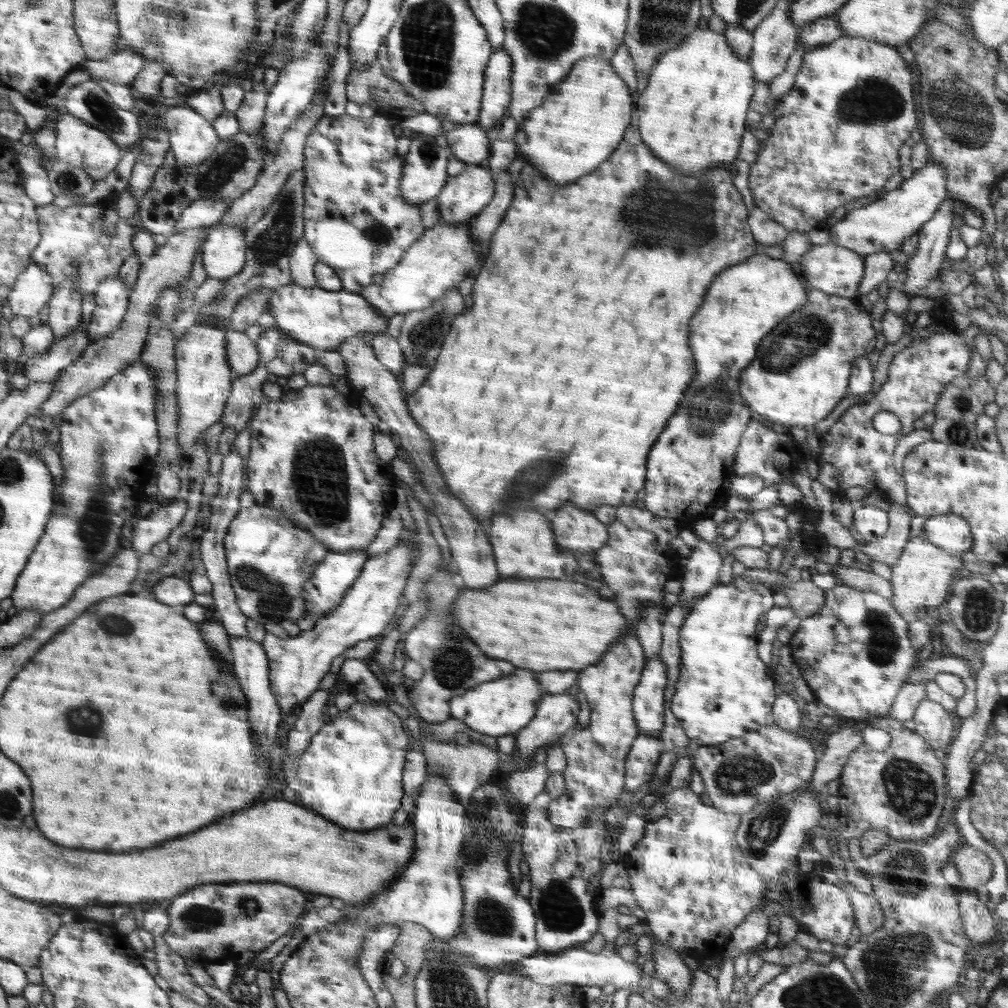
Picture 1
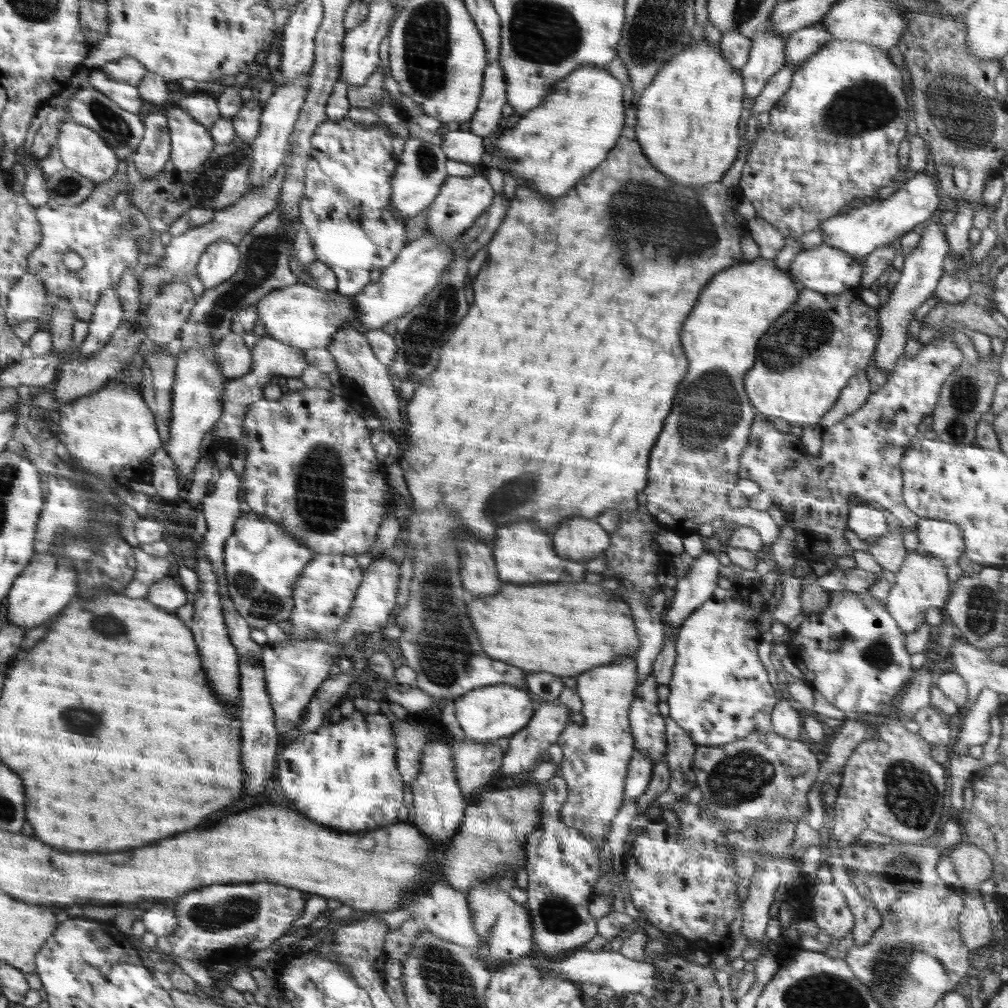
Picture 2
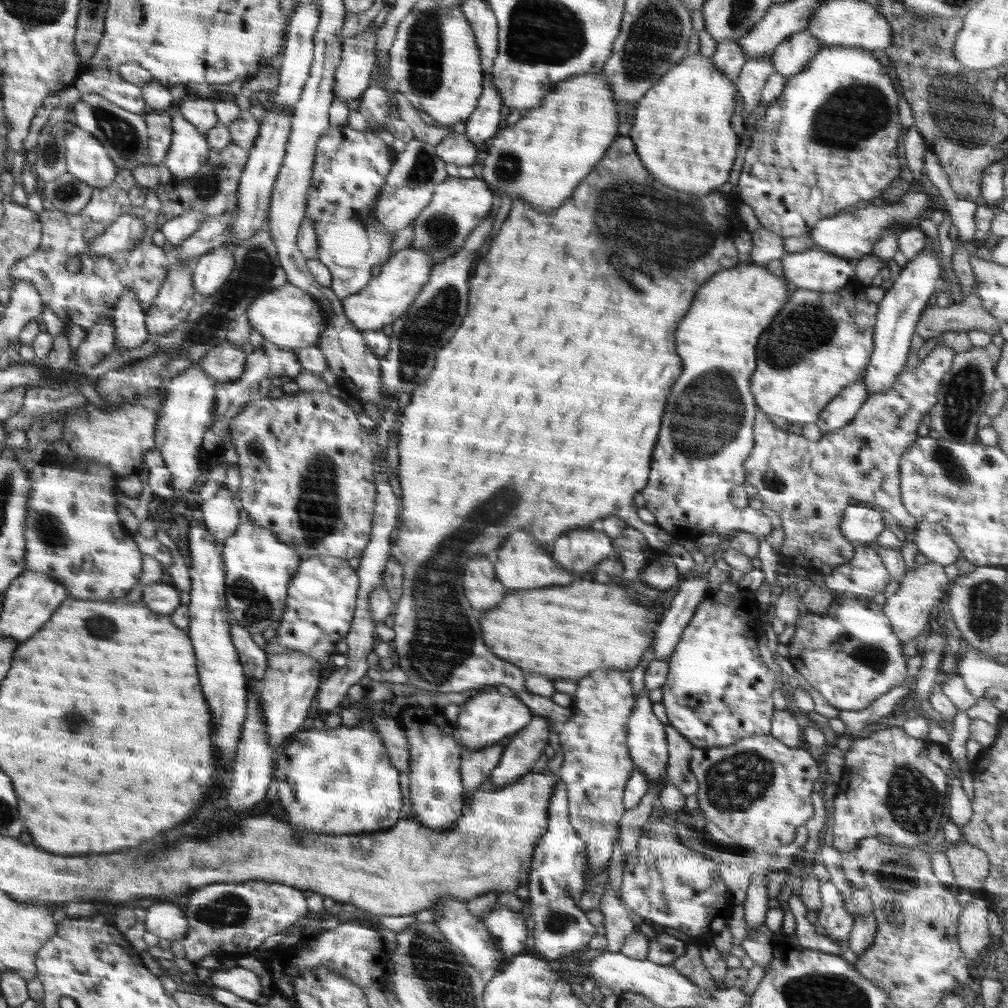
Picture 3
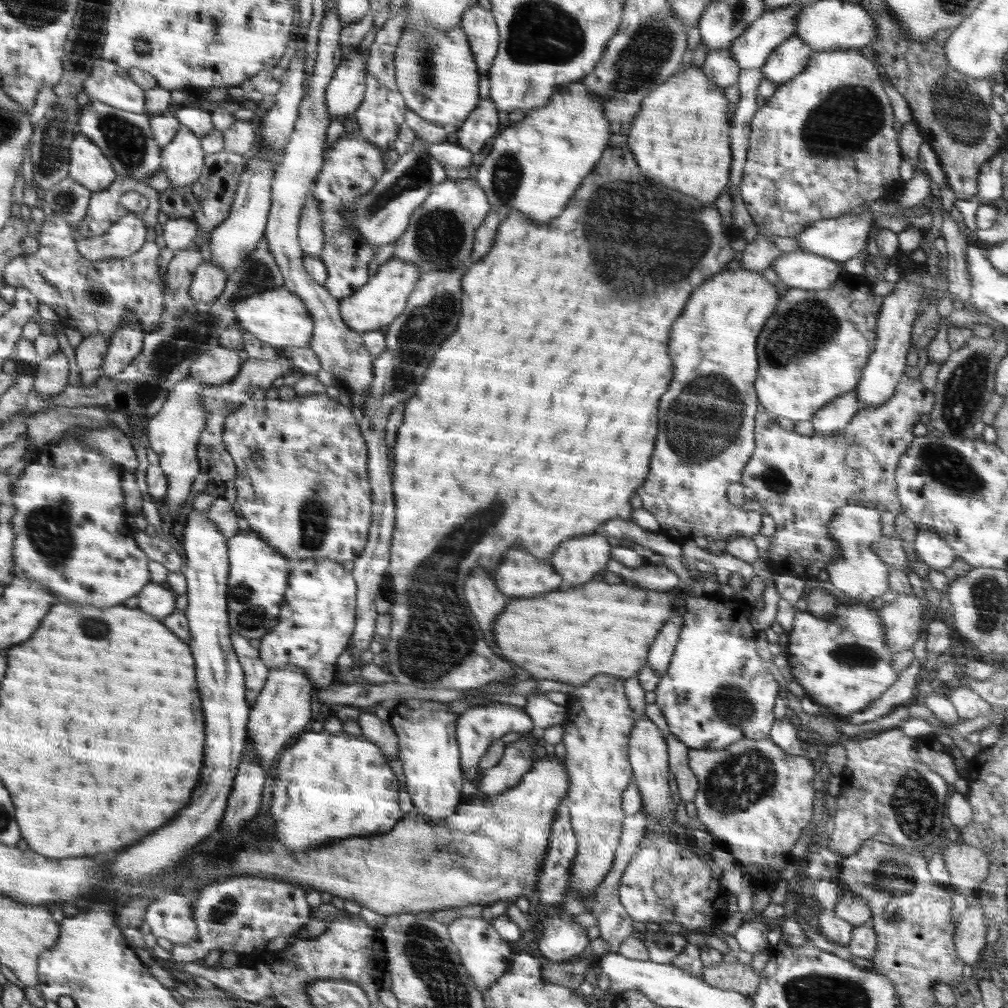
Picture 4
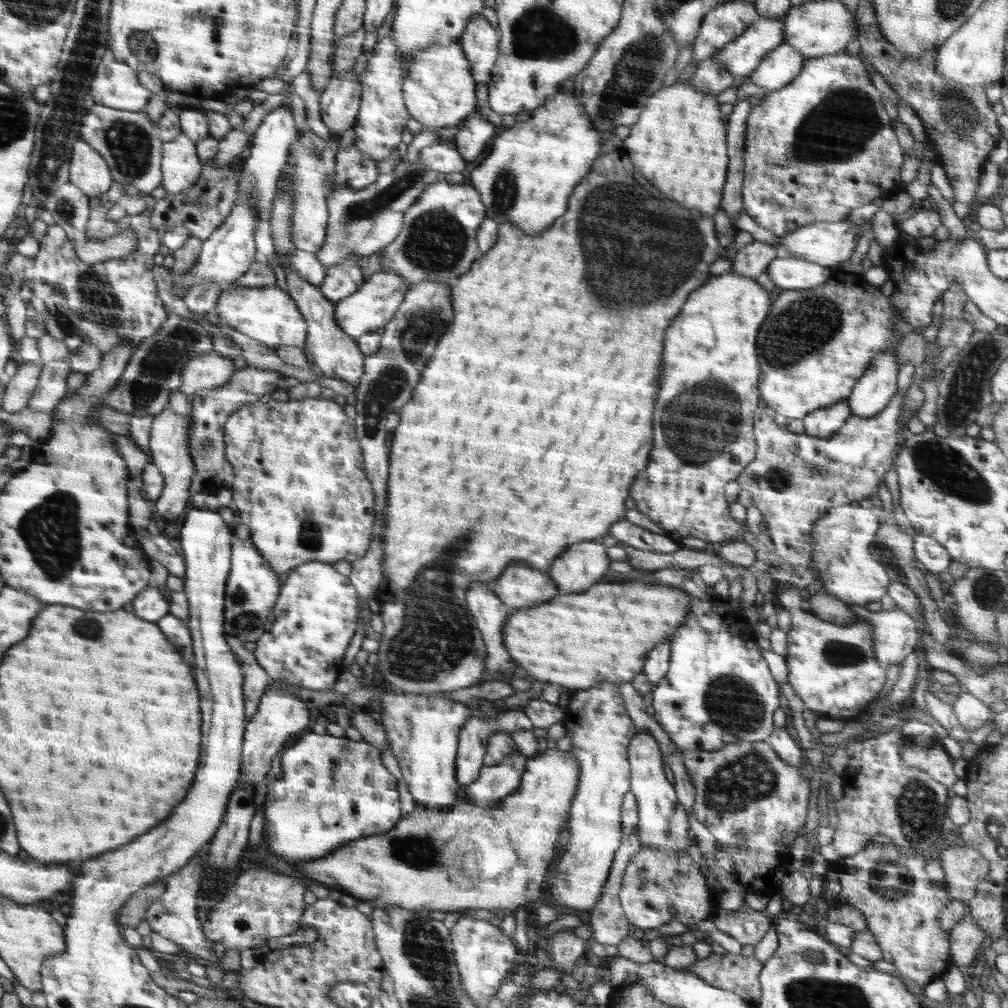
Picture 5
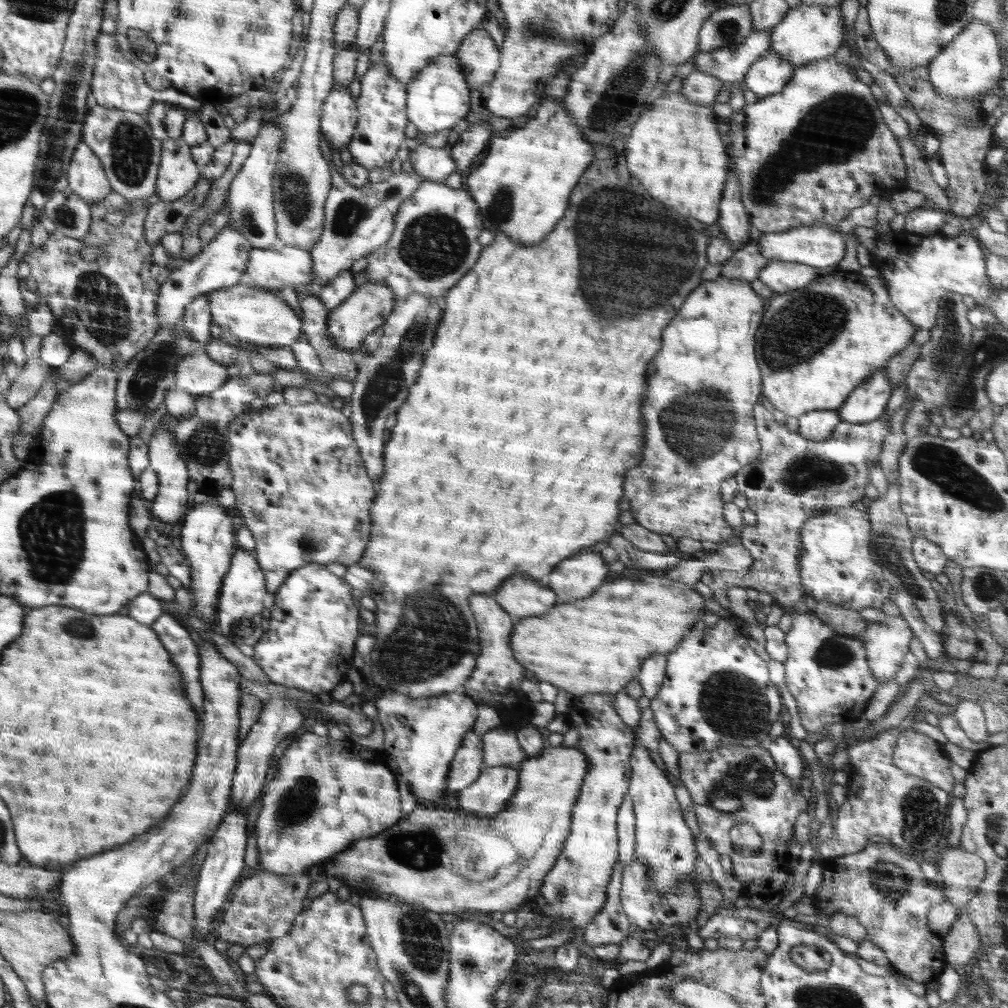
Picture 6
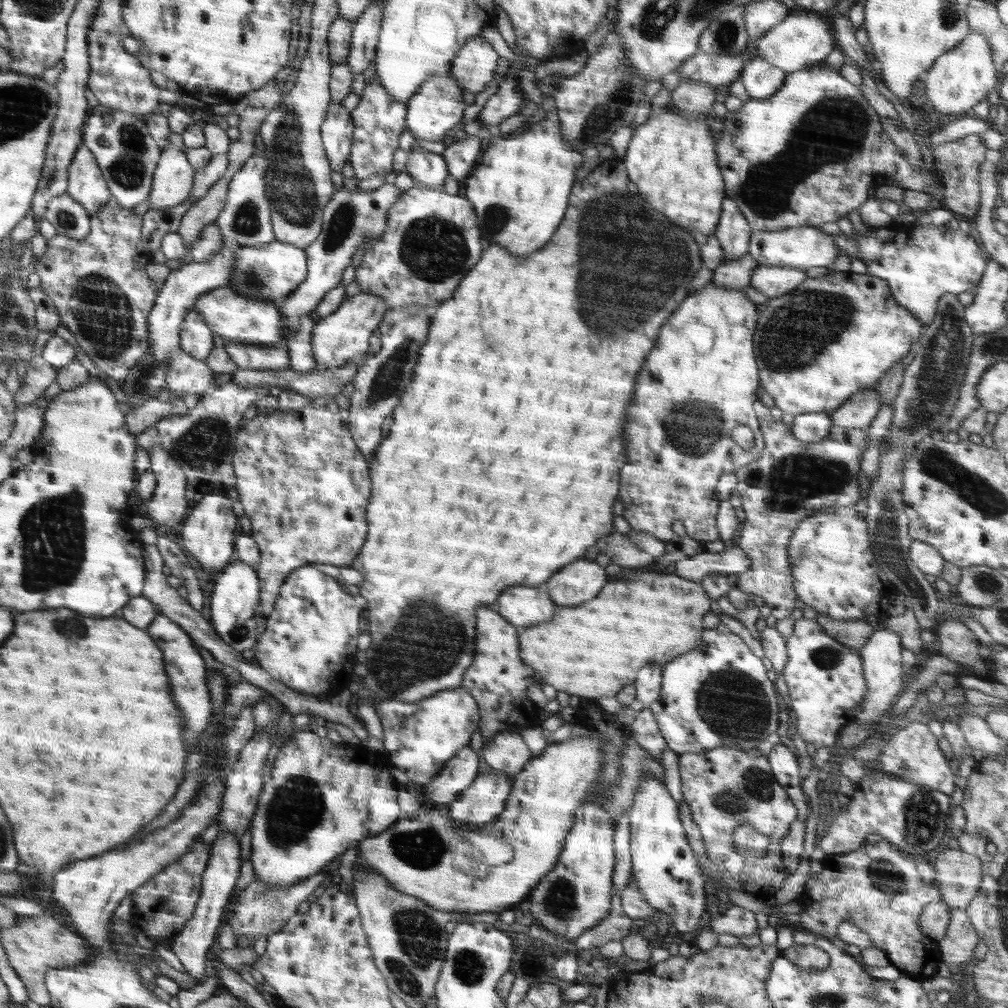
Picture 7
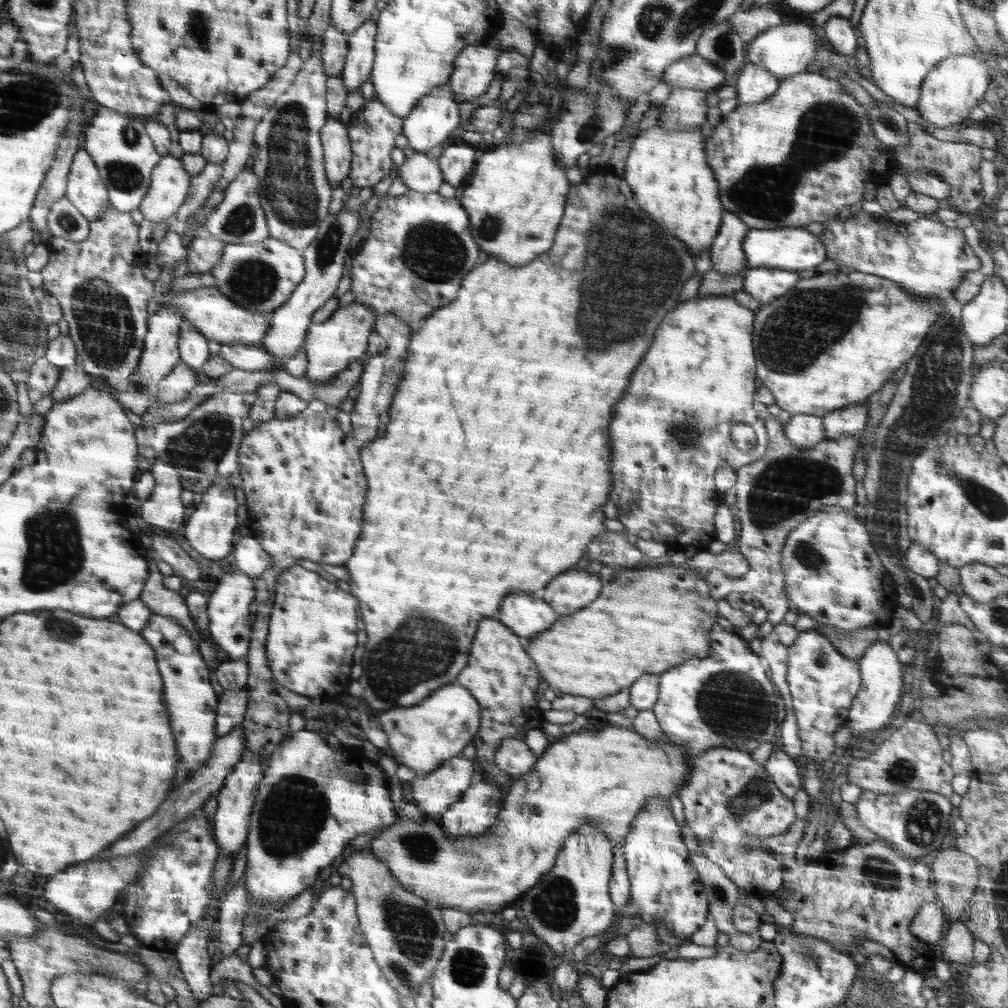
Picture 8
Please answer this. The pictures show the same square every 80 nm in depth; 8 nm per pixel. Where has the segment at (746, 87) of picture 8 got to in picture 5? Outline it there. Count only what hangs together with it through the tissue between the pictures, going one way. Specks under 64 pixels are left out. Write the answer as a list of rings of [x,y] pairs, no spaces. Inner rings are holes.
[[[782,42],[749,74],[749,81],[771,93],[786,86],[802,70],[805,60],[795,48]]]

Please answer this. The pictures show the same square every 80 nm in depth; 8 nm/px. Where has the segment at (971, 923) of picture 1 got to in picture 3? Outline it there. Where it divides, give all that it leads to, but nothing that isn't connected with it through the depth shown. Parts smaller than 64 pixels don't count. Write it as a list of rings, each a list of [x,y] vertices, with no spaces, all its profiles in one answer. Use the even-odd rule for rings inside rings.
[[[975,897],[963,906],[957,926],[957,939],[966,959],[972,962],[990,942],[988,929],[989,906],[980,897]]]

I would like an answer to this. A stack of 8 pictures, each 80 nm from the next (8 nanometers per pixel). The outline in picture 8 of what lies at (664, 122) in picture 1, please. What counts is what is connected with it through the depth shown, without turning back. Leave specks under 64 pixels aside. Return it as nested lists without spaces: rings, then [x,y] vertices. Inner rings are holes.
[[[659,124],[650,129],[642,130],[640,135],[634,137],[632,146],[626,160],[624,180],[632,189],[640,211],[644,210],[650,215],[654,223],[658,223],[668,235],[680,239],[687,246],[687,250],[694,254],[694,258],[704,250],[712,247],[720,224],[724,209],[718,195],[719,186],[715,174],[708,166],[705,158],[704,143],[700,126],[688,130],[664,130]]]

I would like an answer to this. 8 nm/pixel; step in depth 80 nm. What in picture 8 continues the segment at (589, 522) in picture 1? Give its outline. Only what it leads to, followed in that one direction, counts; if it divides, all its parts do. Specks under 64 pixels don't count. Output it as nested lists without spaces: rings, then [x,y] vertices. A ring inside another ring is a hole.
[[[576,565],[574,568],[571,568],[566,573],[562,573],[556,577],[554,577],[545,587],[544,592],[540,592],[540,594],[544,594],[542,598],[544,598],[544,602],[548,602],[558,614],[574,614],[576,610],[580,610],[580,608],[584,608],[584,606],[588,606],[592,600],[596,600],[596,596],[600,594],[600,590],[602,590],[602,581],[600,580],[599,574],[589,573],[587,567],[578,568]]]

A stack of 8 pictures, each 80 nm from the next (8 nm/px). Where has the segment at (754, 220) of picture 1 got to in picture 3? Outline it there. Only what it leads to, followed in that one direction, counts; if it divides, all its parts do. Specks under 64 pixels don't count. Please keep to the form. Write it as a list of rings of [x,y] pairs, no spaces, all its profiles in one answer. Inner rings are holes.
[[[764,227],[755,230],[752,233],[751,264],[766,266],[771,260],[782,259],[788,253],[783,249],[783,239]]]

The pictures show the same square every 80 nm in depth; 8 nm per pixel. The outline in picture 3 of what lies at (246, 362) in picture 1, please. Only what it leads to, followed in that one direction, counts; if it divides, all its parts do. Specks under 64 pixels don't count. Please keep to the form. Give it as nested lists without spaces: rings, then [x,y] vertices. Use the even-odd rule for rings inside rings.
[[[224,340],[199,360],[201,369],[218,383],[237,379],[245,369],[247,355],[242,348]]]

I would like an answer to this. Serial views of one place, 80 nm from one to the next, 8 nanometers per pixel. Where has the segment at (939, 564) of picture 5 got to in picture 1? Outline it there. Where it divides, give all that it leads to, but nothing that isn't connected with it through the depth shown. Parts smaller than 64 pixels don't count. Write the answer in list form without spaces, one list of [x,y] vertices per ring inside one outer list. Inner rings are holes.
[[[939,514],[924,522],[924,536],[946,552],[963,553],[972,546],[968,523],[957,514]]]

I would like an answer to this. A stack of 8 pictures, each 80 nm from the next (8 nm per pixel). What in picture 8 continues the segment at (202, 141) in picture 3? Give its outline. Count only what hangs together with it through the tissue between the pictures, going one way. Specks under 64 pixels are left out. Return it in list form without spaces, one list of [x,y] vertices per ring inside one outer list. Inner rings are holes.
[[[167,154],[155,166],[151,186],[143,199],[142,216],[152,223],[164,223],[174,216],[188,196],[190,179],[182,159]]]

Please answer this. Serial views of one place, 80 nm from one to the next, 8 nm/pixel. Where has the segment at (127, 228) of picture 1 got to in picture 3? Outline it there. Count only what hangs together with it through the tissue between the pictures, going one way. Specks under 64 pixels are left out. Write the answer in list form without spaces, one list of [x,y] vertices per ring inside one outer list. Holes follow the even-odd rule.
[[[119,168],[119,172],[112,181],[111,185],[104,188],[96,188],[92,191],[91,199],[82,211],[78,213],[70,214],[65,211],[58,211],[53,209],[50,211],[42,211],[38,216],[39,222],[42,224],[43,240],[40,242],[39,249],[36,249],[29,257],[16,262],[15,269],[12,270],[12,279],[16,280],[16,283],[20,281],[26,281],[32,283],[32,286],[36,287],[39,294],[42,295],[43,302],[47,305],[52,312],[55,312],[58,317],[67,325],[78,324],[82,326],[86,332],[90,328],[93,328],[101,320],[104,312],[107,312],[109,308],[115,308],[121,294],[125,290],[131,290],[135,294],[136,298],[139,298],[140,306],[147,312],[153,304],[155,304],[155,298],[157,297],[158,286],[162,284],[162,280],[166,277],[166,272],[174,265],[174,259],[172,256],[166,256],[162,248],[158,248],[150,238],[156,230],[156,218],[158,218],[158,210],[160,210],[160,202],[154,194],[148,196],[148,203],[150,204],[150,224],[146,224],[144,237],[142,242],[136,245],[134,249],[128,252],[115,252],[114,254],[91,254],[90,244],[102,236],[109,226],[112,225],[120,216],[130,214],[134,215],[136,208],[130,206],[128,202],[128,190],[132,188],[144,187],[140,186],[134,180],[130,170]],[[78,257],[80,261],[80,270],[78,273],[73,274],[67,271],[66,261],[69,258]]]

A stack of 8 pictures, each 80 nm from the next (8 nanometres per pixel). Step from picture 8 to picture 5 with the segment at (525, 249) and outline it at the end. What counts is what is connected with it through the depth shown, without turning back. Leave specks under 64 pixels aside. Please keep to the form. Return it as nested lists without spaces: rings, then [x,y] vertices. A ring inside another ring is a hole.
[[[557,92],[549,96],[542,106],[531,112],[527,121],[518,121],[512,128],[506,127],[494,136],[492,150],[483,161],[470,172],[468,179],[480,192],[480,199],[486,209],[486,218],[492,218],[496,225],[512,223],[524,235],[544,232],[556,218],[566,212],[566,206],[573,194],[573,188],[590,170],[598,158],[605,136],[599,134],[585,113],[581,102],[572,95]]]

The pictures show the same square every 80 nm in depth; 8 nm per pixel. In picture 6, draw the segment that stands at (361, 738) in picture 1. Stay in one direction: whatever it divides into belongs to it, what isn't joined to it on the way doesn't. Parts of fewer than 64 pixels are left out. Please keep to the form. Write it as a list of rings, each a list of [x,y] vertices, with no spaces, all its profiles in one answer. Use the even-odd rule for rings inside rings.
[[[308,731],[289,741],[279,759],[276,777],[262,796],[262,809],[255,825],[255,837],[262,871],[272,874],[302,874],[312,866],[332,859],[356,840],[372,838],[397,824],[402,818],[394,774],[380,762],[372,750],[352,746],[351,740],[333,740]]]

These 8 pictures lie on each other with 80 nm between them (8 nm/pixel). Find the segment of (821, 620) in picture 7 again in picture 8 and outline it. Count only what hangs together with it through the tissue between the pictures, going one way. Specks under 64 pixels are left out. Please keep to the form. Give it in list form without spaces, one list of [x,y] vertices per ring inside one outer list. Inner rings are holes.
[[[818,624],[816,630],[823,634],[850,660],[860,660],[864,653],[877,641],[877,629],[865,626],[856,630],[842,630],[828,624]]]

